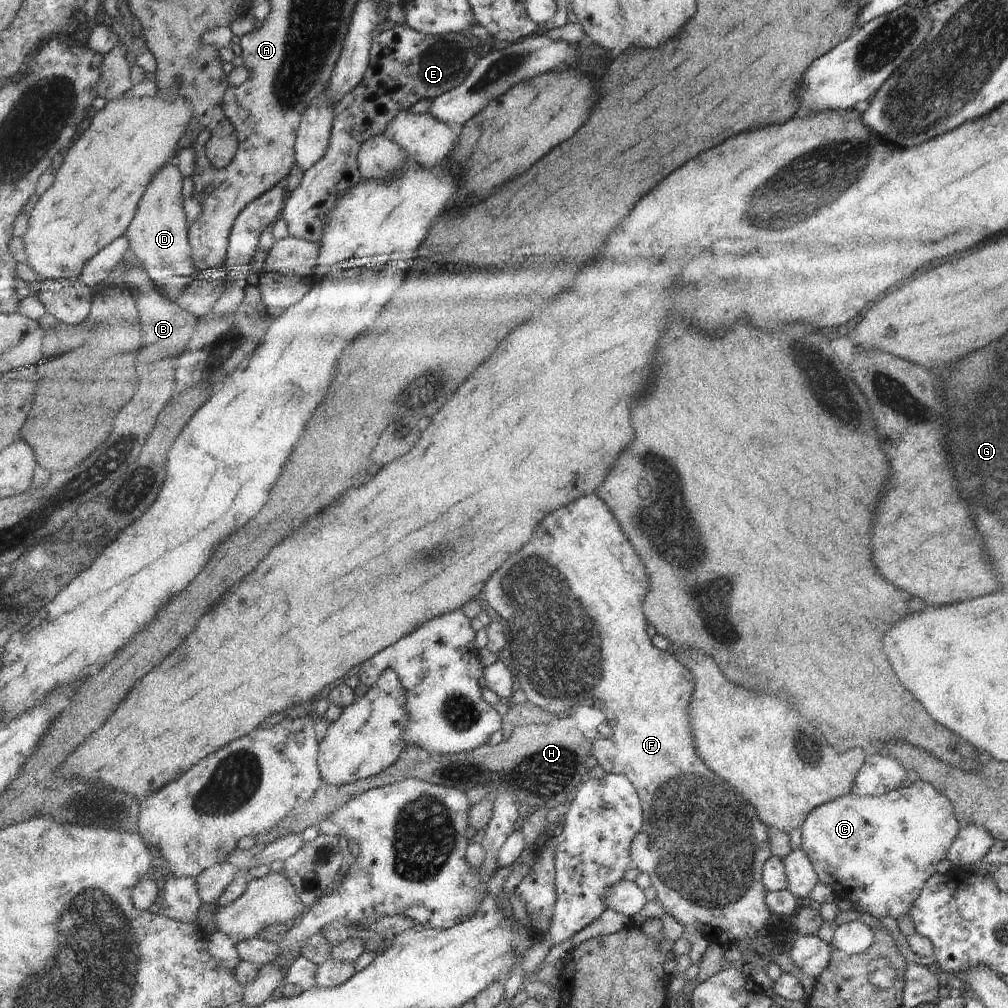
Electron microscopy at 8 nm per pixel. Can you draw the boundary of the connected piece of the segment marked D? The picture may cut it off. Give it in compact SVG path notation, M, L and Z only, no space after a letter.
M173 163L163 167L159 172L155 175L154 181L151 182L151 184L147 187L146 193L144 194L143 200L141 200L138 212L136 214L136 217L134 218L134 221L132 222L132 225L128 229L128 234L127 237L130 240L130 246L131 249L135 252L136 256L141 260L142 262L142 267L145 269L146 272L148 272L152 282L154 283L155 286L159 288L159 293L161 293L164 297L168 297L171 301L175 301L177 303L177 306L179 308L183 308L186 311L191 312L191 310L187 310L188 306L187 304L181 304L177 302L181 298L181 294L183 294L183 290L185 288L188 288L190 280L189 278L185 275L186 273L186 268L190 265L193 264L193 250L192 246L190 243L190 234L189 234L189 226L190 226L190 221L187 216L185 206L184 206L184 198L183 198L183 174L179 172L179 167L177 165L174 165Z

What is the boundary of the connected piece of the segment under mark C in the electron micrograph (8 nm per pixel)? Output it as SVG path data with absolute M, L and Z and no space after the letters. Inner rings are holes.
M918 780L878 797L849 793L820 804L807 813L800 824L800 849L810 860L818 881L830 886L833 892L840 892L840 898L851 896L853 905L859 904L863 913L876 919L889 916L897 920L908 914L924 882L936 872L937 862L945 858L959 827L947 797L939 794L929 783Z

